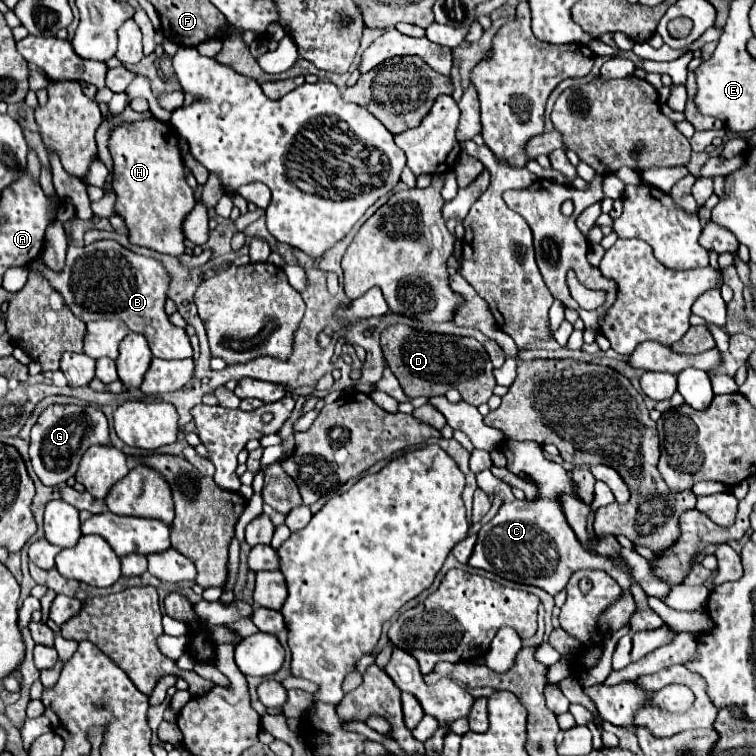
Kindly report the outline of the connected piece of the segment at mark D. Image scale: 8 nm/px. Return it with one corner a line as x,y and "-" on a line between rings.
389,325
381,333
381,349
391,371
407,397
433,397
445,395
449,389
459,389
465,403
479,407
493,395
495,377
493,365
485,347
473,337
439,335
417,331
411,325

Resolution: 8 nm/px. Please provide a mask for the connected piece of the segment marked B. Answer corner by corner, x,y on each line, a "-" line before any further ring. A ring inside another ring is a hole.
95,241
87,247
67,247
67,265
61,273
49,271
45,265
37,265
55,289
63,295
65,303
81,321
97,319
121,319
135,333
143,333
153,357
159,359
187,359
193,355
193,347
185,329
169,323
165,313
165,291
169,285
167,271
151,257
135,255
121,247
117,241

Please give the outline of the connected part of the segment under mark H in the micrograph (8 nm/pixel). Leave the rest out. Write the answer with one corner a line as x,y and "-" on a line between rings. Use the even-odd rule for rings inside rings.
143,119
137,123
121,125
113,131
109,139
109,153
113,157
113,191
117,195
115,213
123,217
125,227
129,229
129,241
139,247
153,249
157,253
181,257
185,253
185,235
183,235
183,217
195,207
195,197
187,183
187,169
179,153
179,135
173,135
169,123
157,119

